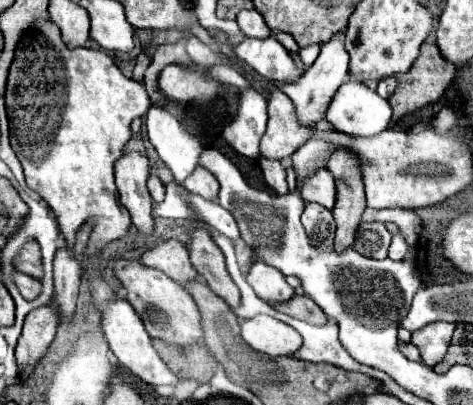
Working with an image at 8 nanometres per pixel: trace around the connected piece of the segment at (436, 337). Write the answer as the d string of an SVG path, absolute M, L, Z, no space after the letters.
M432 322L432 324L412 332L412 344L418 346L418 350L422 354L422 362L426 366L432 368L444 358L454 328L456 326L450 322Z

